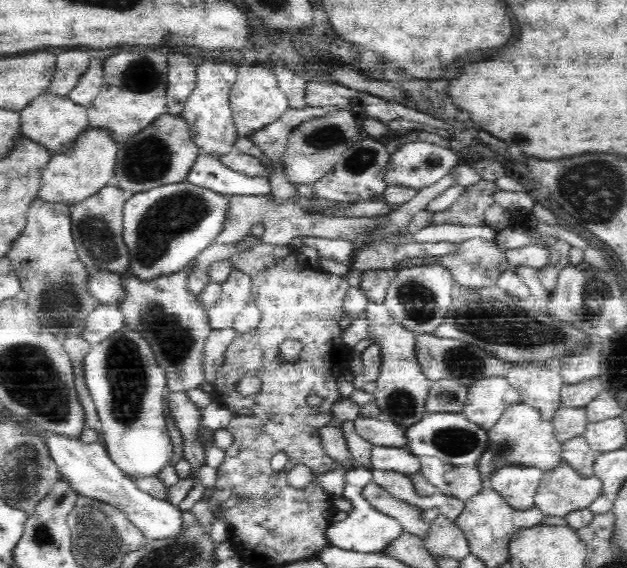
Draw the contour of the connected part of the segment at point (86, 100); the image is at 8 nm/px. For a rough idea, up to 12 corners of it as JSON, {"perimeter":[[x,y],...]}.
{"perimeter":[[92,58],[68,97],[92,103],[104,87],[104,64]]}

